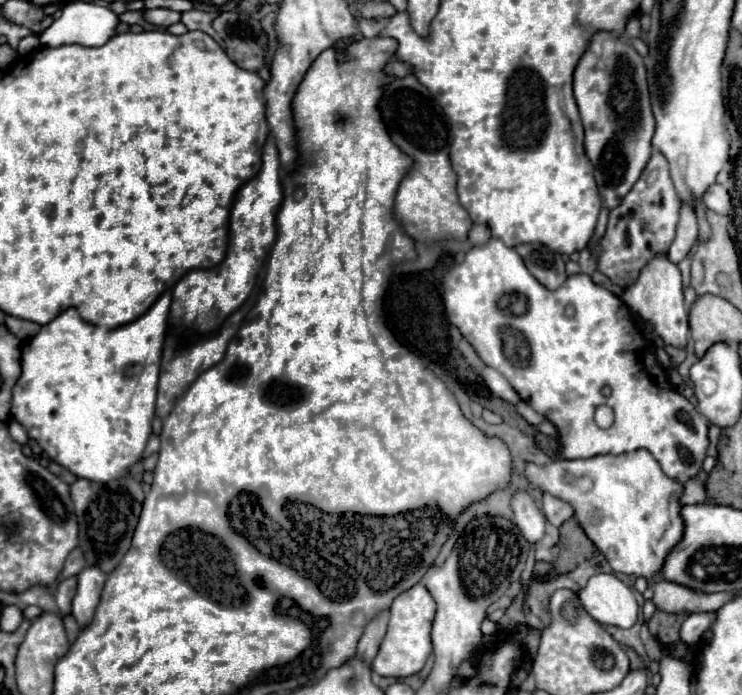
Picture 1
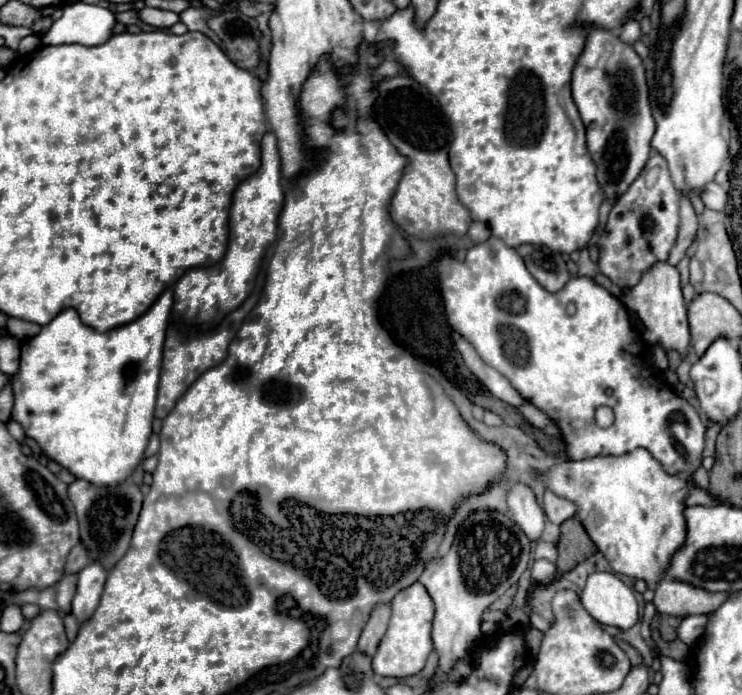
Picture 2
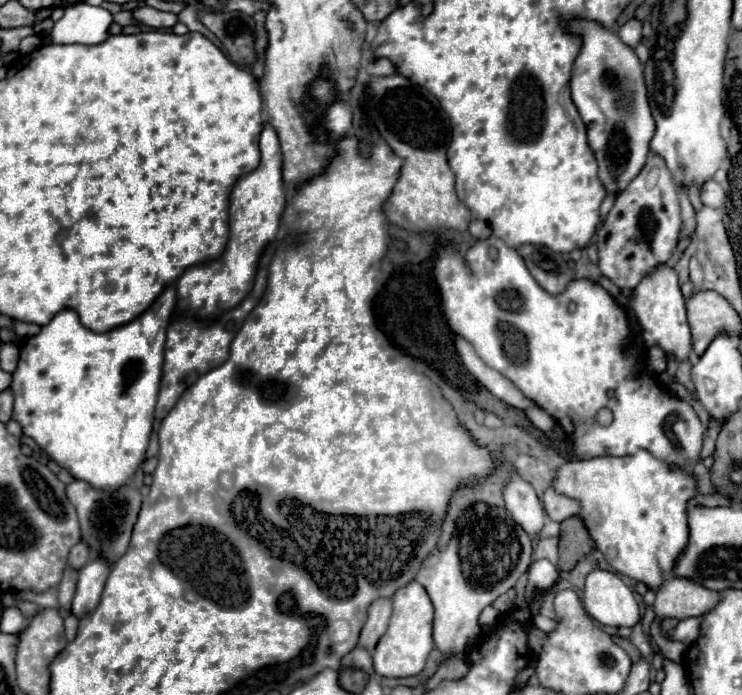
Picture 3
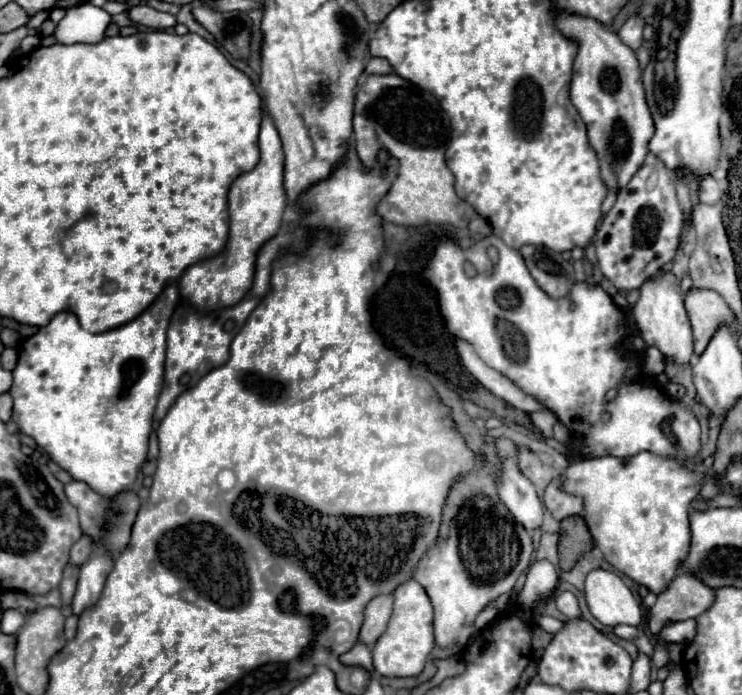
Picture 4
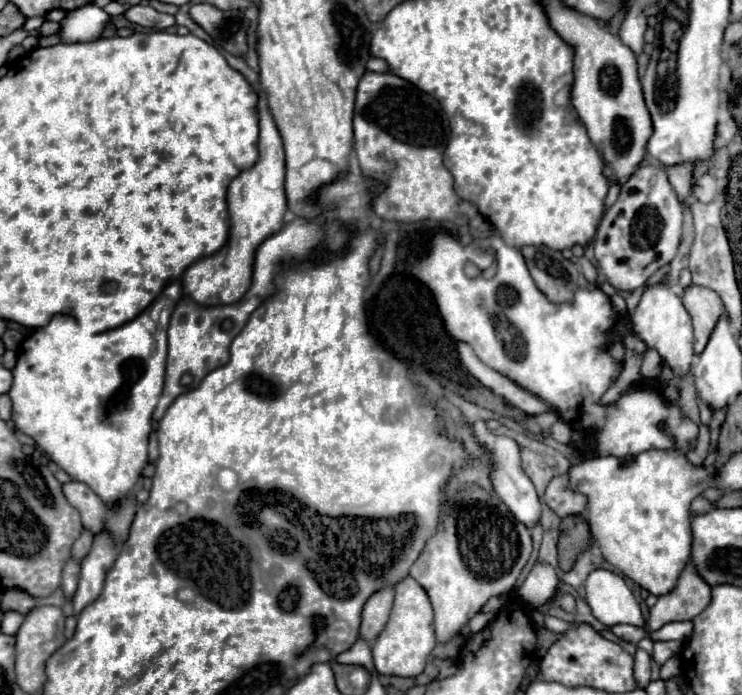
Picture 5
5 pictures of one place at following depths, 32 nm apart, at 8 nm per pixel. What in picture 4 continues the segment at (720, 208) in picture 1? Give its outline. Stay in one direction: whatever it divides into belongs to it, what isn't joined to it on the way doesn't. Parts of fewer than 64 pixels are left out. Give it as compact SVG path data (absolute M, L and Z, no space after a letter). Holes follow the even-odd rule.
M704 176L702 182L698 184L698 198L704 204L714 204L722 198L722 190L720 190L718 182L712 176Z

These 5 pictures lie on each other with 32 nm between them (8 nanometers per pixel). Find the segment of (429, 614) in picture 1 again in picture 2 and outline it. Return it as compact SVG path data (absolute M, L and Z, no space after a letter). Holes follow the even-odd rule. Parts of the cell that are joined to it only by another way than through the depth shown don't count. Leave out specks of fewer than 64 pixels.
M414 582L410 588L404 588L392 600L392 618L384 638L380 640L378 652L372 658L372 668L380 676L394 676L406 678L418 674L428 654L432 652L432 618L434 618L434 604L428 596L426 588L420 582Z

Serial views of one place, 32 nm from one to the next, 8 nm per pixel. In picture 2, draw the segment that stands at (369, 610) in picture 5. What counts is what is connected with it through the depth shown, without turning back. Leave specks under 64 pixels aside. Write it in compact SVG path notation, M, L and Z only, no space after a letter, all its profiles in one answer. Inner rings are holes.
M378 604L372 614L370 620L366 622L362 636L358 640L358 650L362 650L368 656L374 656L378 642L382 640L386 628L388 628L388 620L390 620L390 604Z

